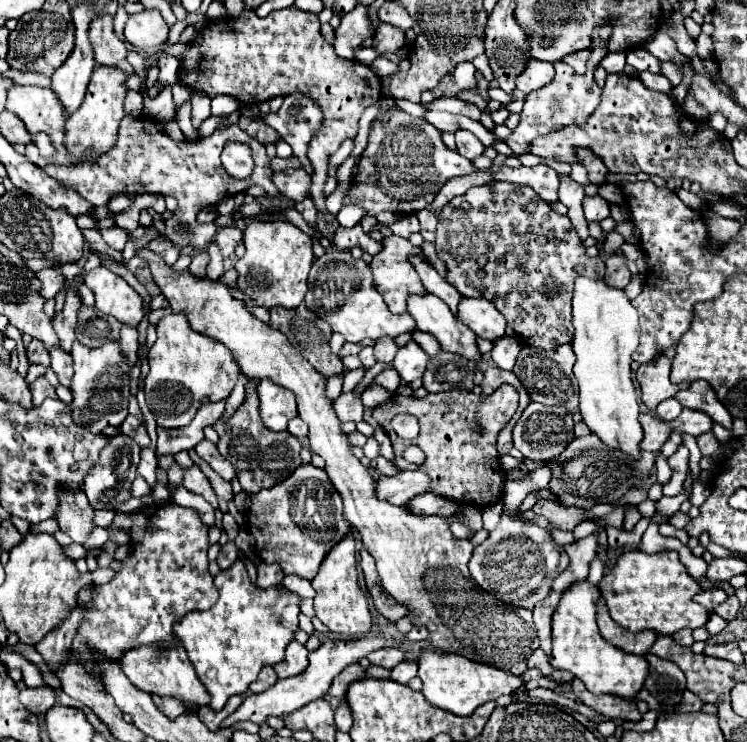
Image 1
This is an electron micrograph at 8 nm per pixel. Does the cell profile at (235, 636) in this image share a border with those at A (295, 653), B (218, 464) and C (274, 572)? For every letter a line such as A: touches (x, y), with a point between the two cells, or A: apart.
A: touches (285, 653)
B: apart
C: touches (267, 587)

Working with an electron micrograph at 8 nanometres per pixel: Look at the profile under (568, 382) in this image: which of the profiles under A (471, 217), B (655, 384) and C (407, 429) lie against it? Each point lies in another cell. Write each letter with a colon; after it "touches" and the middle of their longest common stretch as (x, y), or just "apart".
A: touches (544, 348)
B: apart
C: apart

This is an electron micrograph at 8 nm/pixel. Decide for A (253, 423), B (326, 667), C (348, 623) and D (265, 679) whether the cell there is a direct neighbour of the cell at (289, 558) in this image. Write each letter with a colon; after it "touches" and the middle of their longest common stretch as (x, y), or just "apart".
A: touches (277, 483)
B: apart
C: touches (328, 553)
D: apart

